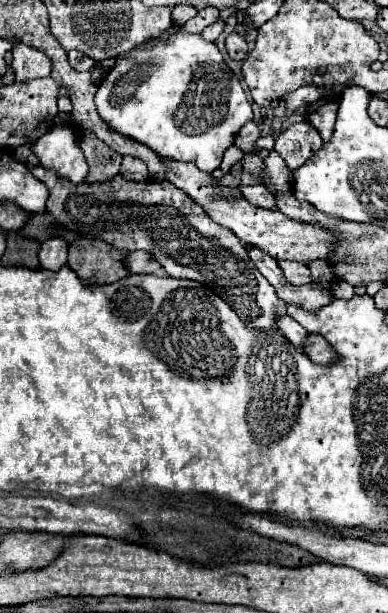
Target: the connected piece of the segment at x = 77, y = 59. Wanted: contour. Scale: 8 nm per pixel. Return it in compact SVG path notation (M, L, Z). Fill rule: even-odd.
M73 50L73 52L69 52L69 64L71 64L73 70L77 70L77 72L85 72L85 70L91 70L95 62L93 62L91 58L87 58L83 52Z

